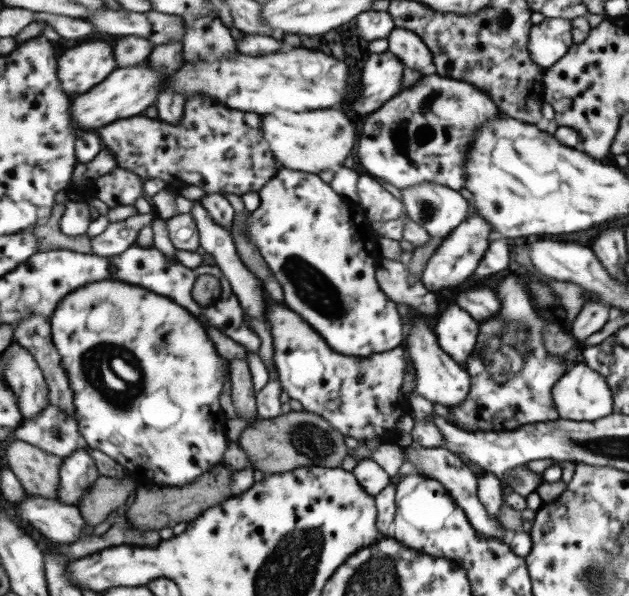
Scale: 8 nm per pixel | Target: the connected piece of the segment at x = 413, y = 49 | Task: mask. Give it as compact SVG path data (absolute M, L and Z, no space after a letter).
M397 27L391 32L387 40L389 42L389 51L396 54L407 67L419 73L431 70L431 53L415 32Z

